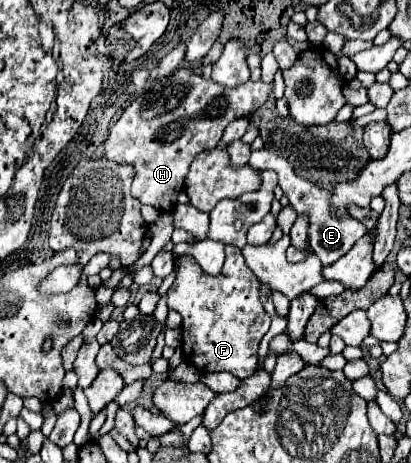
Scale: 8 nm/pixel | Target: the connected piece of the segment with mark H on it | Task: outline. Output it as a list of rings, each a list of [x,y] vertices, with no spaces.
[[[180,67],[172,75],[154,81],[152,89],[148,89],[144,95],[138,95],[132,99],[132,103],[124,109],[120,119],[112,125],[110,135],[104,141],[104,157],[112,161],[130,163],[134,167],[132,195],[140,203],[152,205],[162,213],[172,211],[176,207],[176,195],[184,189],[184,177],[190,169],[192,159],[202,151],[214,149],[228,123],[240,117],[250,117],[268,99],[270,89],[272,87],[264,81],[250,81],[234,89],[218,87],[218,83],[214,83],[212,79],[192,73],[188,67]]]

